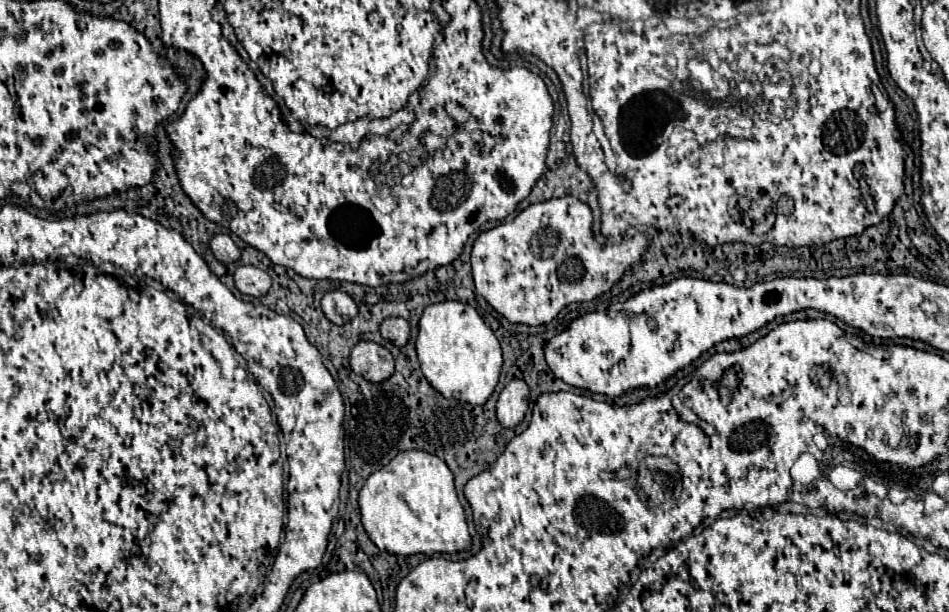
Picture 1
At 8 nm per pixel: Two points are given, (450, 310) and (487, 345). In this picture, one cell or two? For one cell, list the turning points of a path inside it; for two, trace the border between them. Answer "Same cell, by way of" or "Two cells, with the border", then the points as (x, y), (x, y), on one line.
Same cell, by way of (463, 334)

